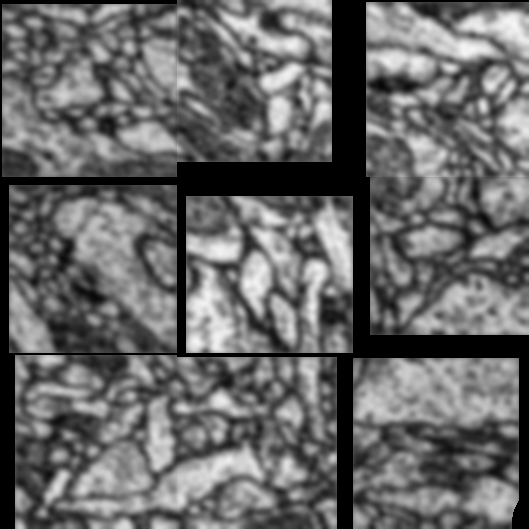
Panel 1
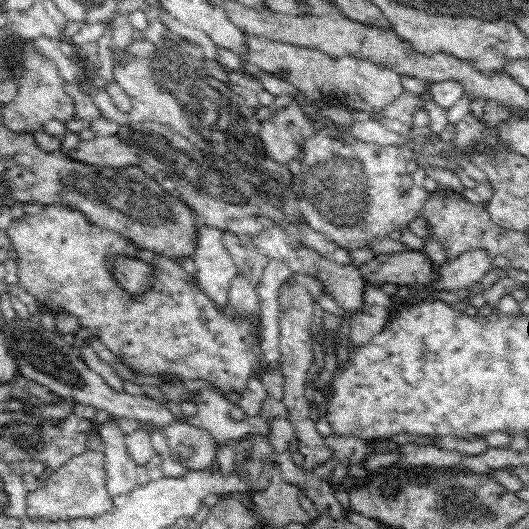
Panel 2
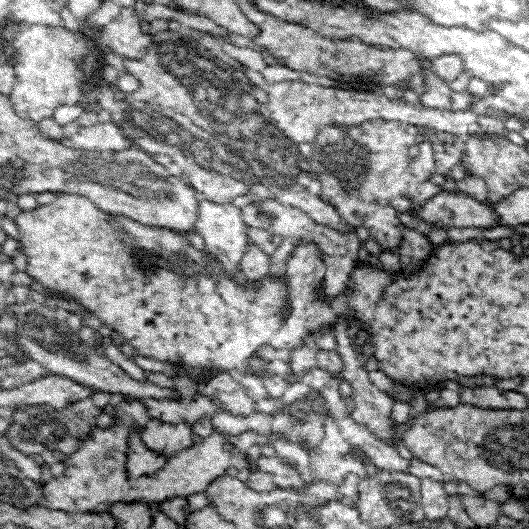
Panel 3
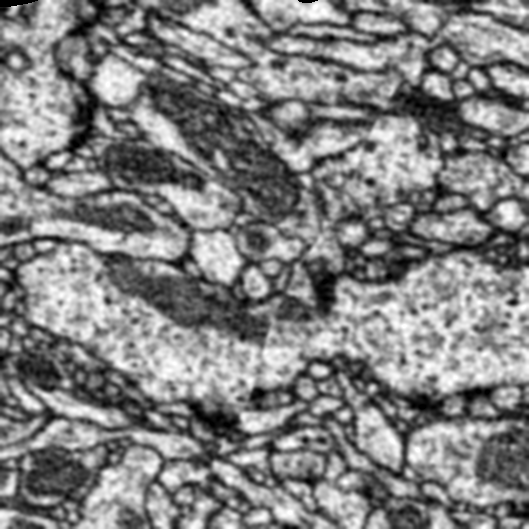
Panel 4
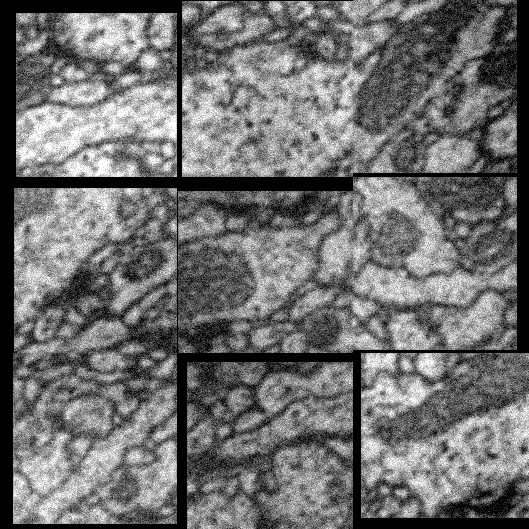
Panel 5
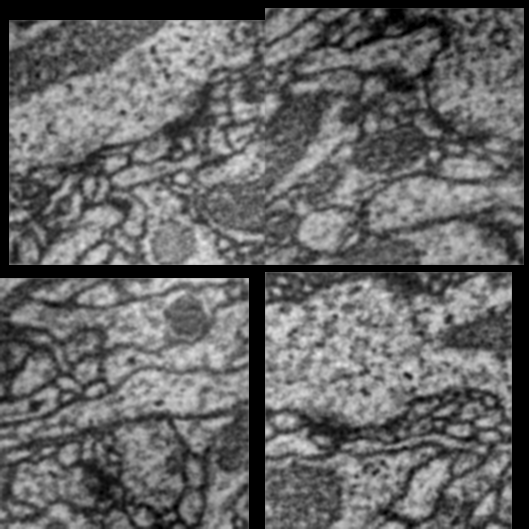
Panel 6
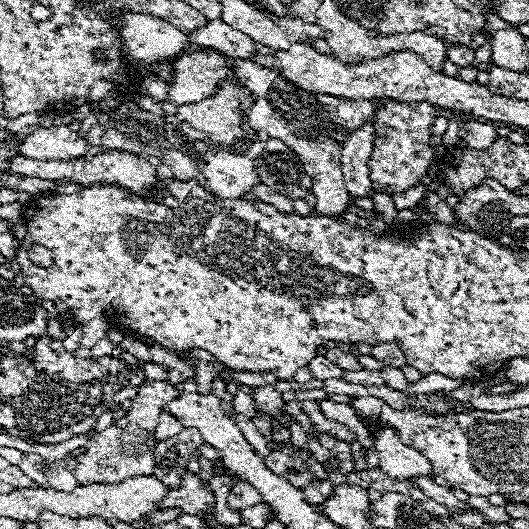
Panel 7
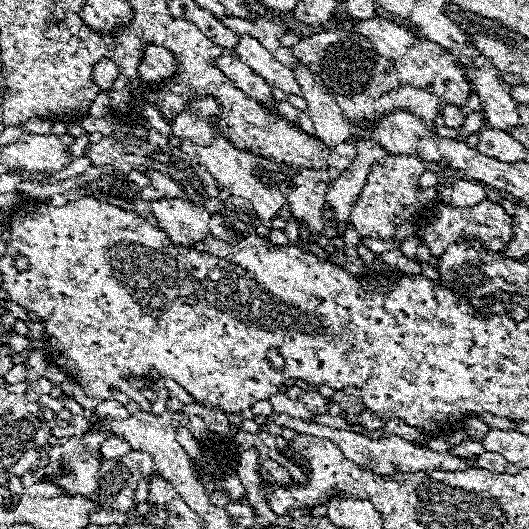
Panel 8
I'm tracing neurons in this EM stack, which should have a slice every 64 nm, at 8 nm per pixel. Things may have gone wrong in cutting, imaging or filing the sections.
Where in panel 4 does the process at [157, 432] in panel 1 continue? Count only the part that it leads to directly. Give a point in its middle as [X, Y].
[162, 511]

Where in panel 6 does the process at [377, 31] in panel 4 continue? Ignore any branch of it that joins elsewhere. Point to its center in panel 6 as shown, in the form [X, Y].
[102, 296]

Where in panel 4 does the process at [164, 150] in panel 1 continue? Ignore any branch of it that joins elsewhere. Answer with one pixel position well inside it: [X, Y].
[71, 184]

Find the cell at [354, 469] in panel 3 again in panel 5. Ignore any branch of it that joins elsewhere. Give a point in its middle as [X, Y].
[45, 470]

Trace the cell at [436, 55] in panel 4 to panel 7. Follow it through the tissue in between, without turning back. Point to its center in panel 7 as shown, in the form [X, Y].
[463, 56]

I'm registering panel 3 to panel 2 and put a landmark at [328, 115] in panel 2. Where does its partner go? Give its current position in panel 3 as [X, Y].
[333, 91]

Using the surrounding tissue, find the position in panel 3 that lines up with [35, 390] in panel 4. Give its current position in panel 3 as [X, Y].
[26, 341]

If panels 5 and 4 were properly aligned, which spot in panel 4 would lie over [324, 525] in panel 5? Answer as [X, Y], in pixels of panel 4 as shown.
[374, 200]

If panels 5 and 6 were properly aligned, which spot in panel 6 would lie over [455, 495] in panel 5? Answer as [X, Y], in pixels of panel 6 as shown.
[39, 152]

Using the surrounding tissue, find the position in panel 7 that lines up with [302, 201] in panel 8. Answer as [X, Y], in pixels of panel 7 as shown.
[319, 162]

